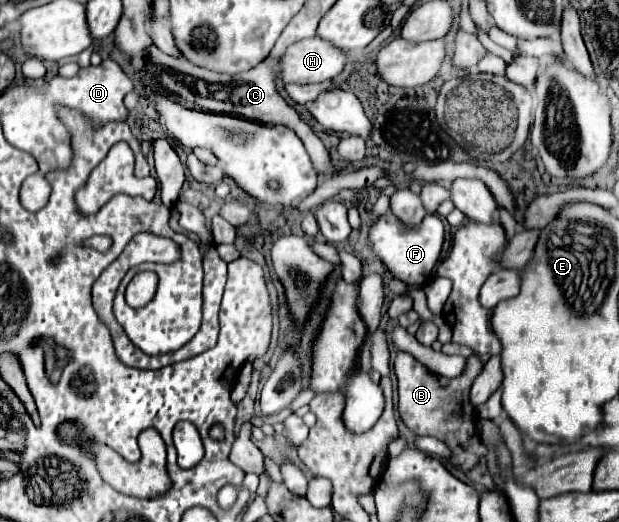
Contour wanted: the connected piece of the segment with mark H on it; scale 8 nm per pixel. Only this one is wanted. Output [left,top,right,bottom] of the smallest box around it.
[280,36,346,84]

